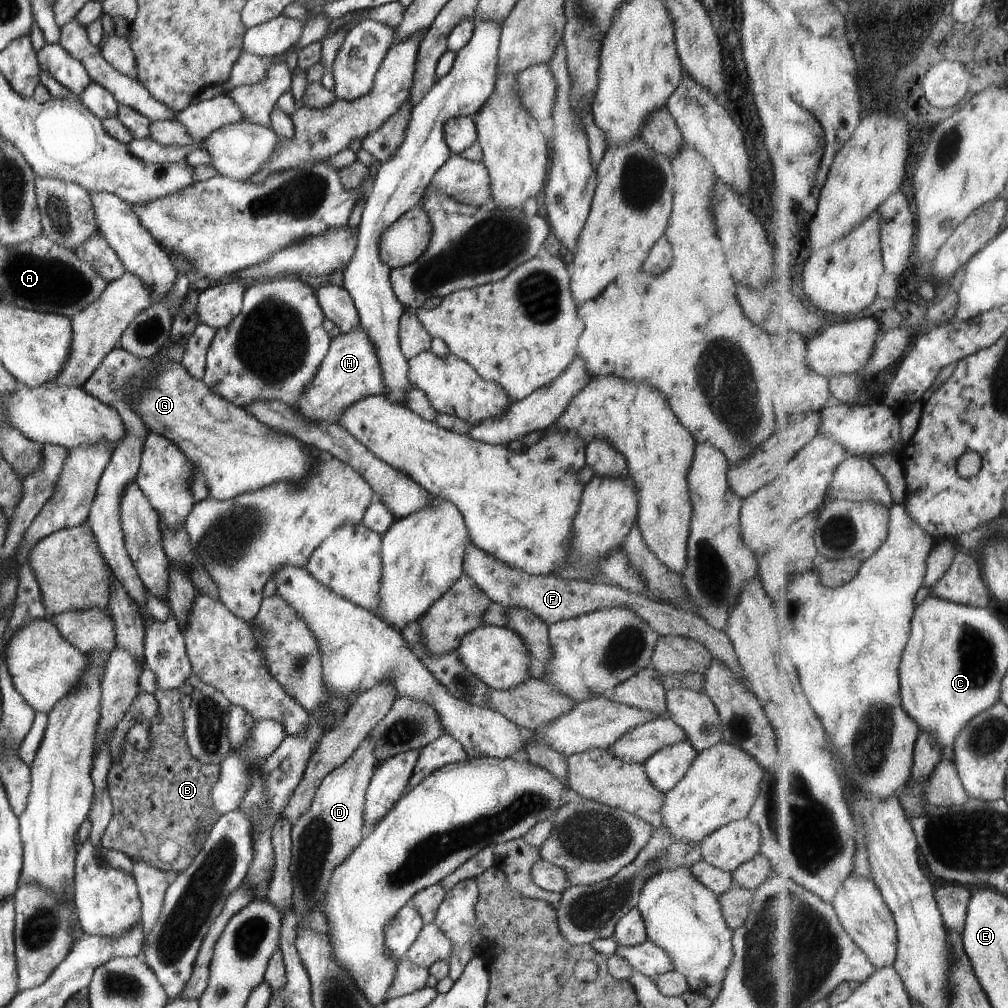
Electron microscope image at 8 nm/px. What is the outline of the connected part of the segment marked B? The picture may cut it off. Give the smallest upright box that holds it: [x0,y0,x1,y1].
[101,689,221,876]

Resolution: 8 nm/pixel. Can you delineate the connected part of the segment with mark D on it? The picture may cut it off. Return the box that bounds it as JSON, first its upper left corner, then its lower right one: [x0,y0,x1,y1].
[291,735,378,925]

